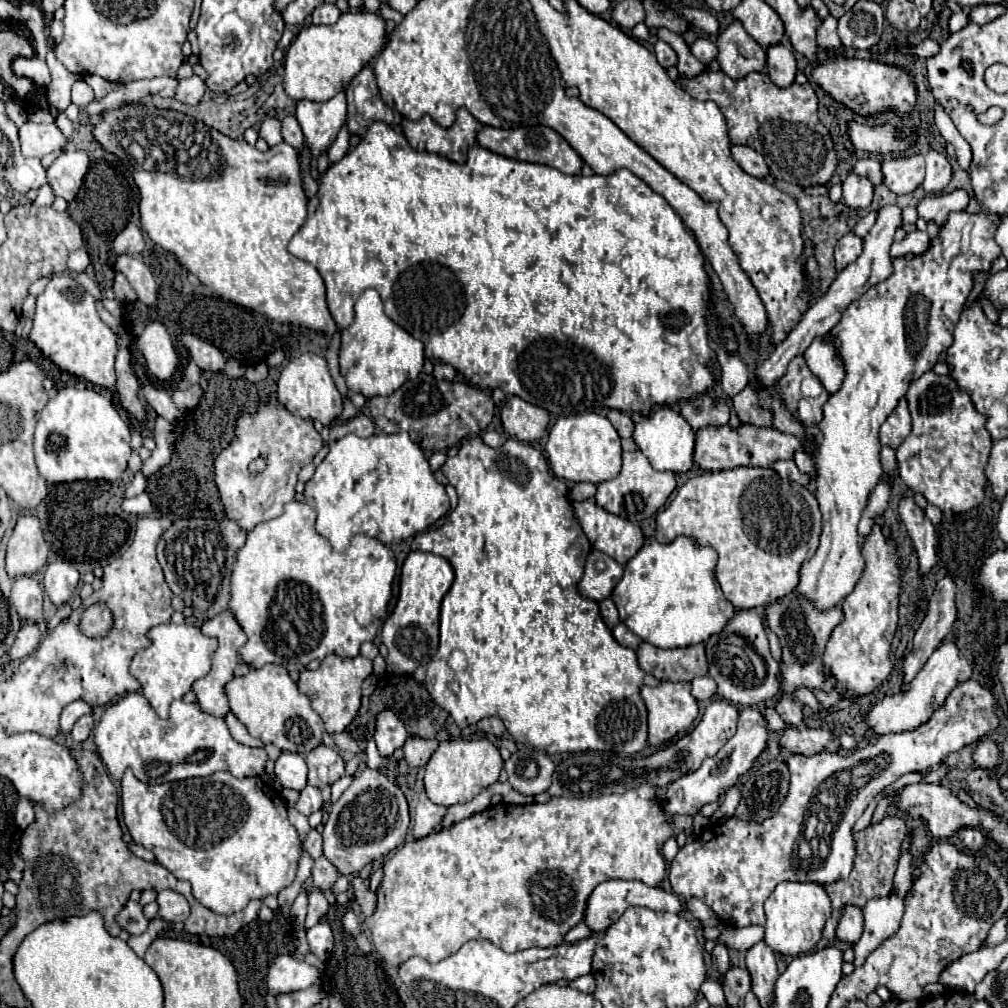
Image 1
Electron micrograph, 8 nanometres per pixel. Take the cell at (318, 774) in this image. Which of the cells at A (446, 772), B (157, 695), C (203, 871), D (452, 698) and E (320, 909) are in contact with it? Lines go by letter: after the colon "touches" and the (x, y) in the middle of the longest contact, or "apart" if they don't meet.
A: apart
B: apart
C: apart
D: apart
E: apart

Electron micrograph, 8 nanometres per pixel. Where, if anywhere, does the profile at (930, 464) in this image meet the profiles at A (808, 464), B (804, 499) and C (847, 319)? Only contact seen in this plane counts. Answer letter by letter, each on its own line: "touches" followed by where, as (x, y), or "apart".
A: apart
B: apart
C: touches (915, 379)

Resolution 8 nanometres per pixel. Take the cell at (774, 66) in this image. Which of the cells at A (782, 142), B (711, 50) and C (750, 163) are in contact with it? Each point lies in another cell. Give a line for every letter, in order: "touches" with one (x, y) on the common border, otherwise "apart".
A: touches (775, 83)
B: apart
C: apart

